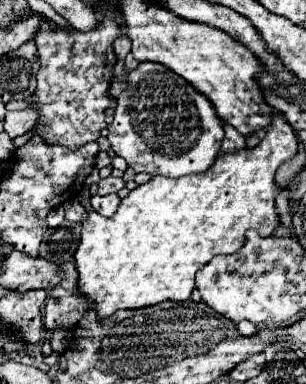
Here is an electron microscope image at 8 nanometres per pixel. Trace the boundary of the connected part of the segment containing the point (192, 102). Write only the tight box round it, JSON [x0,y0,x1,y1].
[107,62,223,178]

